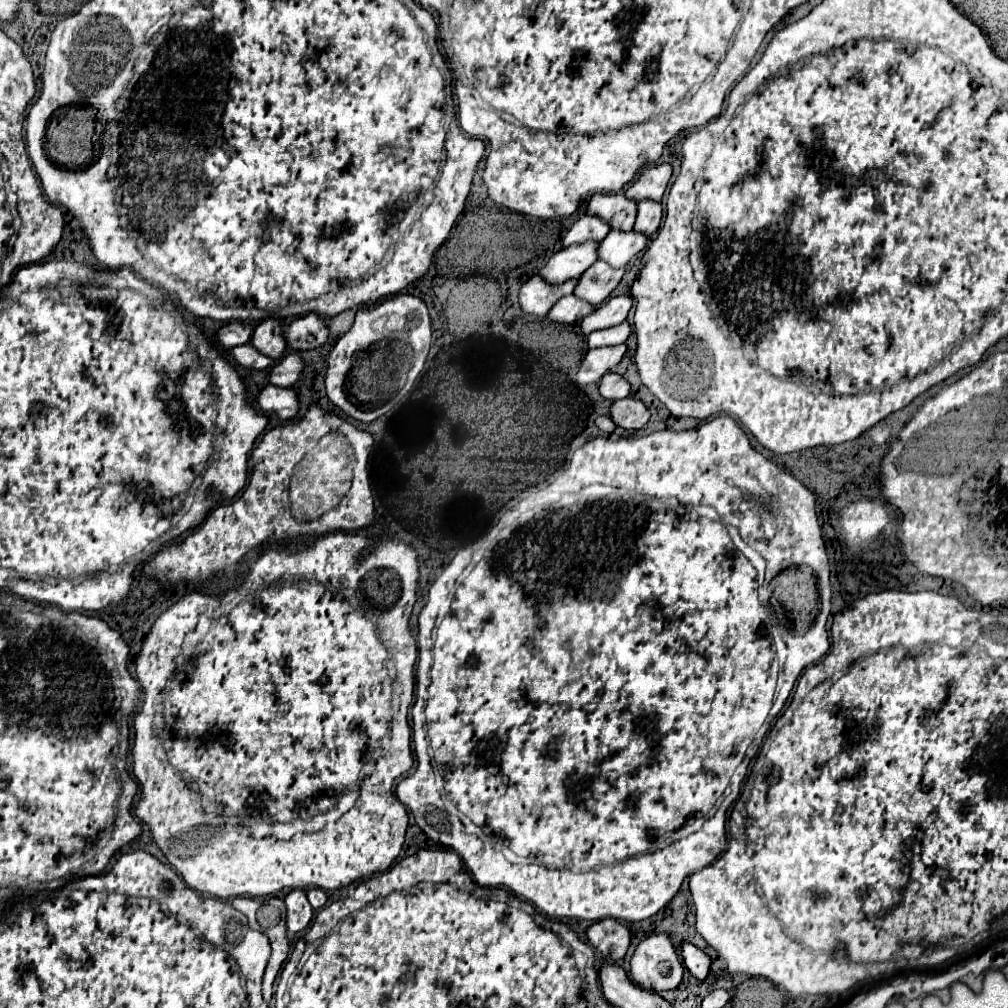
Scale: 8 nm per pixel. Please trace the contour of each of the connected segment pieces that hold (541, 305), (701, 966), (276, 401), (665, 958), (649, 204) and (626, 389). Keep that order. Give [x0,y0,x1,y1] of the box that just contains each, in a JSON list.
[[520,276,576,316],[680,942,710,980],[256,384,298,420],[630,934,682,992],[634,200,662,236],[598,372,630,400]]

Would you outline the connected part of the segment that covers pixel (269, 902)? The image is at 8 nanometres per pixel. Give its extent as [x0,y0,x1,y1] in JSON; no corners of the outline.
[232,896,290,1002]

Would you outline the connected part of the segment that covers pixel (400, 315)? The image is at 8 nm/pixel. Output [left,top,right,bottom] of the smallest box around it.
[326,294,430,422]

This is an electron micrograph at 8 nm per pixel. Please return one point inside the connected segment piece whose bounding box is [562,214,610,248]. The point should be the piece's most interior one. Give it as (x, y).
(589, 228)

